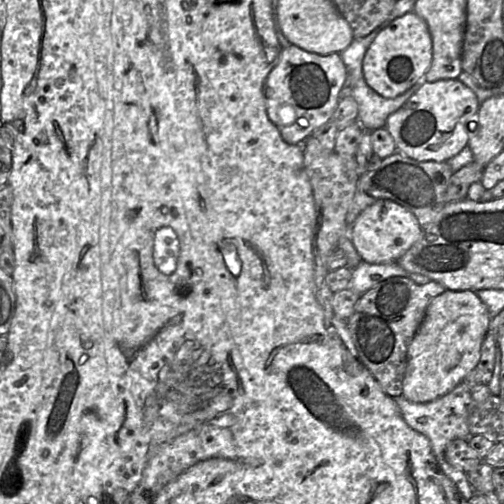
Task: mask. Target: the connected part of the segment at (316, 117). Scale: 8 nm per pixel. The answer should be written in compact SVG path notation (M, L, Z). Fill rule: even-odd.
M295 45L282 48L279 59L267 76L264 84L266 109L269 119L279 129L283 140L289 144L302 145L311 133L329 122L339 103L339 92L348 74L340 53L319 55Z

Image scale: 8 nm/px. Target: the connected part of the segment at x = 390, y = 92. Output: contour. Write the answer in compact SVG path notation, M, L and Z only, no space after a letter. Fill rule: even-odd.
M413 11L394 19L382 29L367 49L362 70L367 85L384 98L405 93L419 81L432 62L432 39L426 22Z

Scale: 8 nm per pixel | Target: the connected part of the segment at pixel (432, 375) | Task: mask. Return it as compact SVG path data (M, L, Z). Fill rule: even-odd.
M446 289L434 297L408 346L402 396L426 403L453 390L477 366L490 320L489 310L476 291Z

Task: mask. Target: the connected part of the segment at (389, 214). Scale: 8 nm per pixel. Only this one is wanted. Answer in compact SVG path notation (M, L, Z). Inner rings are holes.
M380 199L366 207L356 218L350 227L350 238L362 261L370 264L383 264L397 262L421 237L422 230L416 216L411 211L394 201Z

